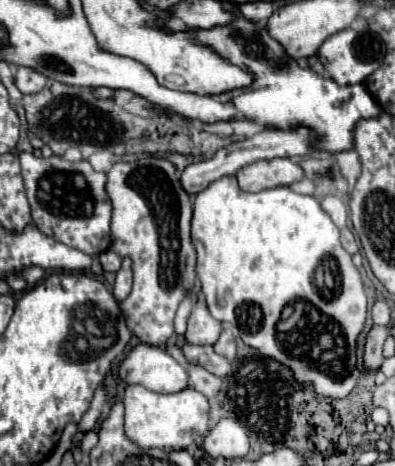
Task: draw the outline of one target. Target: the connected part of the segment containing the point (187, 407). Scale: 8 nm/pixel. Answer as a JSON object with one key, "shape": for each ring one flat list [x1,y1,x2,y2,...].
{"shape":[[127,385,123,403,125,433,133,443,137,443,143,449,187,449,189,445,199,443,209,429,209,399,193,387,185,387,177,393,153,393,143,385]]}

